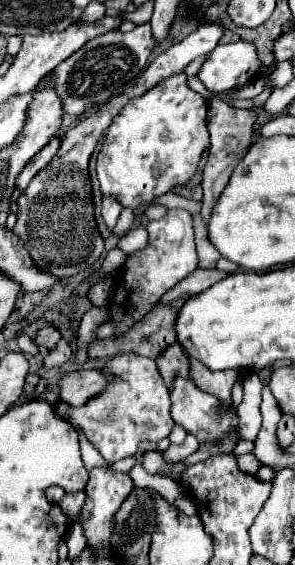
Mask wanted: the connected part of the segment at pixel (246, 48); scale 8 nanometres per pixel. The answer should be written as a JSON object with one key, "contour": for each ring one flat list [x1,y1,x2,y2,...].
{"contour":[[238,40,232,44,220,44,204,62,198,78,212,92,226,92,240,88,254,80,262,62,252,42]]}

